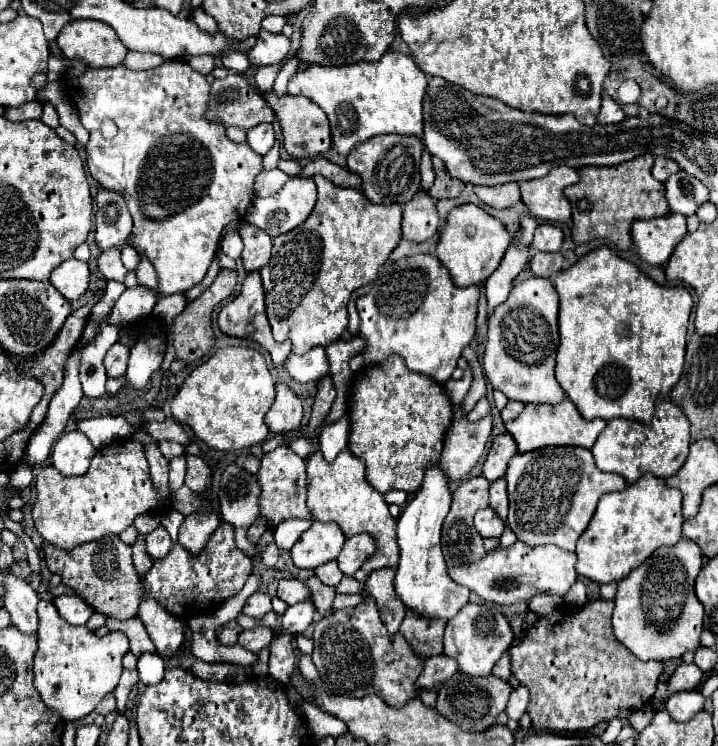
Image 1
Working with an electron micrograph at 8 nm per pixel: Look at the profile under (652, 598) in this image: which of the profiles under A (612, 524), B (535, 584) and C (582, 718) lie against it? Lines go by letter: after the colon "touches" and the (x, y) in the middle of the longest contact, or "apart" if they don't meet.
A: touches (648, 557)
B: apart
C: touches (625, 645)

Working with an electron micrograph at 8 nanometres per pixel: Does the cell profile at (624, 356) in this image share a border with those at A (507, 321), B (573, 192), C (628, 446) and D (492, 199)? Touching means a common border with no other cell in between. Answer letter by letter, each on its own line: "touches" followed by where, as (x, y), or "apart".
A: touches (558, 339)
B: touches (611, 247)
C: touches (636, 420)
D: apart

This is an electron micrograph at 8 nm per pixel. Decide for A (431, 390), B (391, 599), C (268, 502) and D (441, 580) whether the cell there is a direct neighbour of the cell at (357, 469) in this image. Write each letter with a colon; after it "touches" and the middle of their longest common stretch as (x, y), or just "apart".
A: touches (364, 471)
B: touches (378, 569)
C: touches (306, 492)
D: touches (397, 544)

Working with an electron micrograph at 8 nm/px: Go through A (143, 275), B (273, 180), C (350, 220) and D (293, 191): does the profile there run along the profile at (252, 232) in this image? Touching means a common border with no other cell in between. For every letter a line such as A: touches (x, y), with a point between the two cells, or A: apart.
A: apart
B: apart
C: touches (269, 255)
D: touches (260, 228)

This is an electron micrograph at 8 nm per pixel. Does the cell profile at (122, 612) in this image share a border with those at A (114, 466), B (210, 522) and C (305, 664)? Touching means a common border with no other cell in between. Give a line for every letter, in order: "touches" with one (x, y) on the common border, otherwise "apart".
A: touches (80, 544)
B: touches (204, 546)
C: apart

